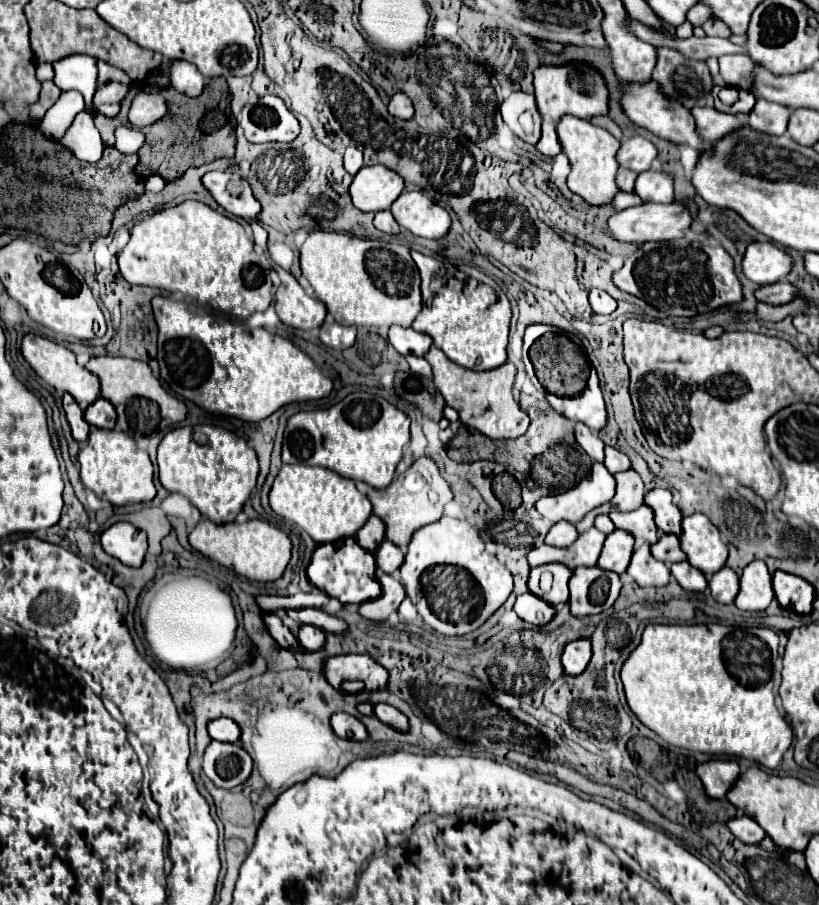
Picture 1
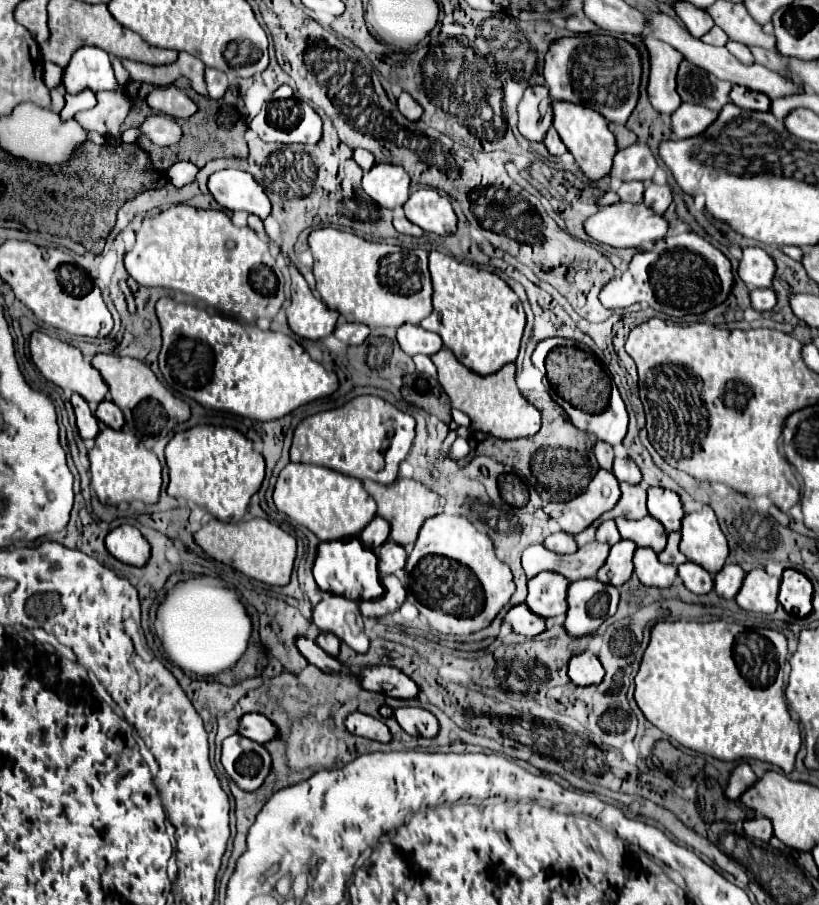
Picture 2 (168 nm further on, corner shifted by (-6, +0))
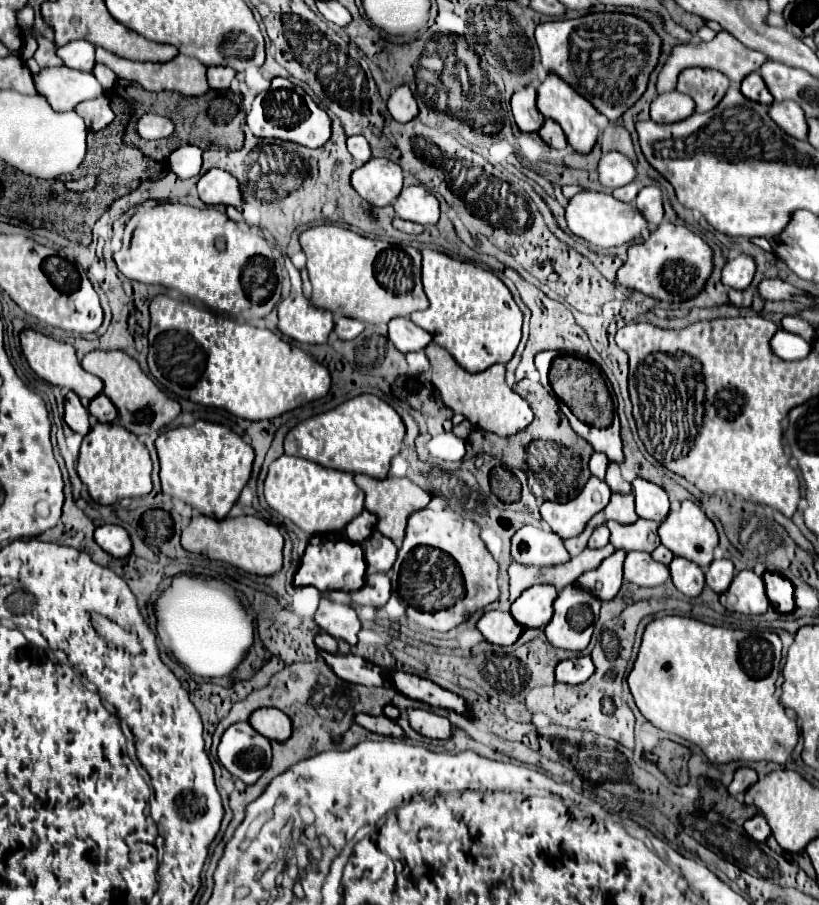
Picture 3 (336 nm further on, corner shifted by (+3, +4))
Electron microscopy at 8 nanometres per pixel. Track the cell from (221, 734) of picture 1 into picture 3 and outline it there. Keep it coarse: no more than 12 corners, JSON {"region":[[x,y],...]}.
{"region":[[258,709],[248,723],[270,741],[286,741],[290,719],[278,709]]}

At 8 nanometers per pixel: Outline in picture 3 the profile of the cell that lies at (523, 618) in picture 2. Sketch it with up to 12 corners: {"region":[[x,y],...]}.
{"region":[[488,611],[480,633],[496,645],[512,645],[524,631],[506,611]]}

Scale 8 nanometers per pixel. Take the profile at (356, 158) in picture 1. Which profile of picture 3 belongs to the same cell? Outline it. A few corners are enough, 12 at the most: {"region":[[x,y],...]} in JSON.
{"region":[[348,137],[348,151],[358,165],[370,159],[364,137]]}

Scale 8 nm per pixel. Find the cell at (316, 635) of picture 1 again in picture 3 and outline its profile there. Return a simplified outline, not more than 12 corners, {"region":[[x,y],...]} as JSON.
{"region":[[328,633],[316,635],[316,647],[336,653],[338,643]]}

